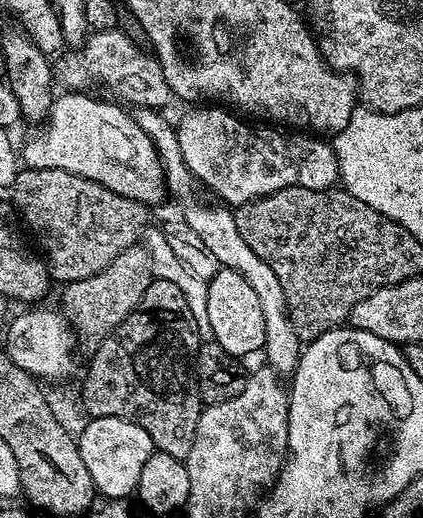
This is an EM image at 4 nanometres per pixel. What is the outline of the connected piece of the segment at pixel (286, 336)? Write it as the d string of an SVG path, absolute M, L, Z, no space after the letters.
M193 202L186 208L183 221L198 234L203 244L207 244L207 250L215 256L218 267L239 272L239 276L243 276L243 280L247 280L247 284L255 288L255 296L259 296L265 325L264 361L275 373L282 376L292 375L298 360L301 359L303 343L289 319L289 309L287 300L283 296L283 288L279 285L271 264L267 264L267 260L259 260L259 256L255 256L255 252L247 248L247 240L239 236L239 228L235 228L233 210L221 204L217 206L204 206L201 202Z

